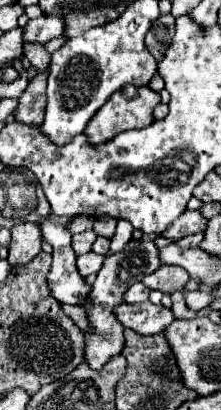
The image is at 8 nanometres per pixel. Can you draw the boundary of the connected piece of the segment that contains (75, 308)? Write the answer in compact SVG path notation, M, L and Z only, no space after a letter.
M61 305L61 309L63 309L63 313L65 313L67 317L73 319L73 323L75 323L81 331L89 329L89 323L85 321L85 309L81 309L81 305Z

